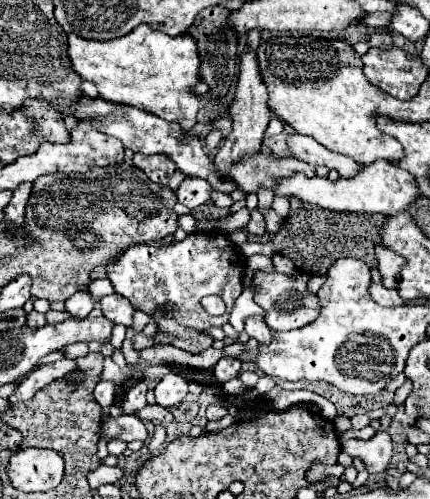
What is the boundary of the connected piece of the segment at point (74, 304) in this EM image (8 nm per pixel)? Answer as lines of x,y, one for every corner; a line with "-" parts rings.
75,293
65,301
65,311
71,317
79,317
79,319
85,319
93,307
95,307
95,303
87,293

